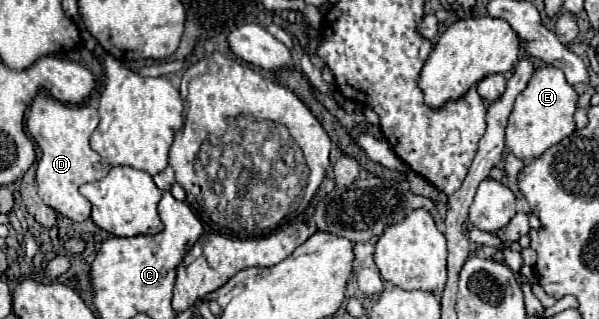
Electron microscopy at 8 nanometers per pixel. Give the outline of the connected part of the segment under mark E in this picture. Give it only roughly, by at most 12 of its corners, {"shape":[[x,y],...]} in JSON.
{"shape":[[540,67],[516,97],[506,147],[540,157],[576,131],[578,93]]}

